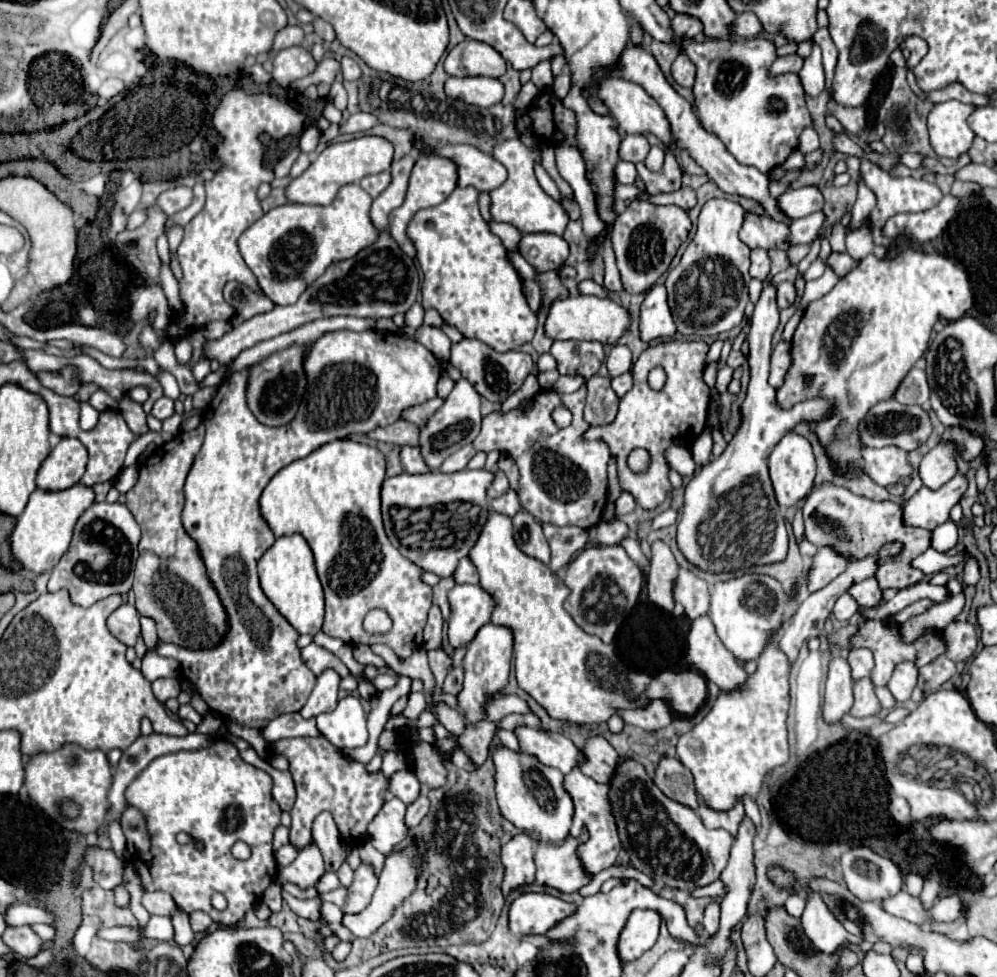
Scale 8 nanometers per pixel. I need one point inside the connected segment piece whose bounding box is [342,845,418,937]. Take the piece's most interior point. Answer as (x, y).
(398, 878)

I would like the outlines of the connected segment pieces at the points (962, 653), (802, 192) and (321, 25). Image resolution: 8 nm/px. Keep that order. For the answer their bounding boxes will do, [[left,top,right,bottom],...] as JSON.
[[942,621,978,661],[776,187,824,219],[314,19,334,43]]

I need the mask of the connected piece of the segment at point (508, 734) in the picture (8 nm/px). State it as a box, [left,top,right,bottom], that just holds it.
[496,729,520,751]

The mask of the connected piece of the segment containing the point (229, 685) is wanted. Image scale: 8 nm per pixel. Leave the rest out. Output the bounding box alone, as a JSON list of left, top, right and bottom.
[158,329,442,729]

